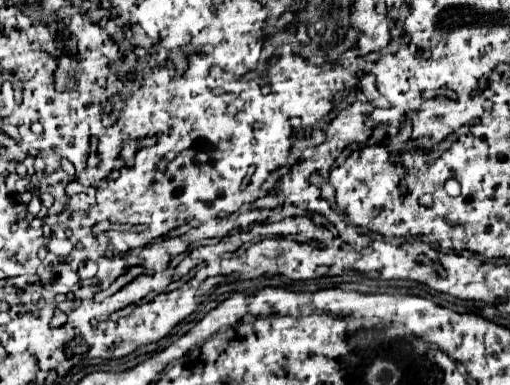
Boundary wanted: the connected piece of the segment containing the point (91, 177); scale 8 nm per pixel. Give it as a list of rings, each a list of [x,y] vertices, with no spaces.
[[[88,167],[77,176],[76,180],[85,187],[94,186],[97,192],[97,186],[101,186],[99,182],[103,178],[105,180],[113,180],[109,179],[107,173],[102,172],[99,167]]]

